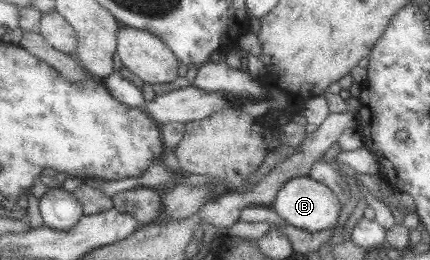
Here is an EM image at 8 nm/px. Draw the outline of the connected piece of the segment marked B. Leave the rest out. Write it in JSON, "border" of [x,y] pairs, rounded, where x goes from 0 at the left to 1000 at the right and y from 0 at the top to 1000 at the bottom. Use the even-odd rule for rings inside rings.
{"border":[[[714,673],[684,681],[660,700],[651,715],[637,785],[630,804],[637,808],[670,865],[681,865],[693,881],[719,888],[721,896],[770,881],[781,862],[791,796],[791,765],[765,719],[758,719],[740,692],[723,688]]]}

